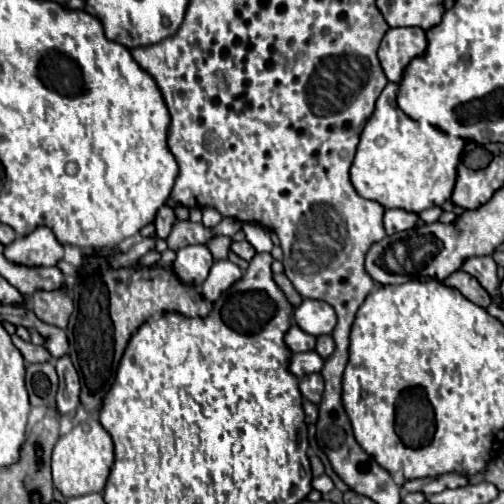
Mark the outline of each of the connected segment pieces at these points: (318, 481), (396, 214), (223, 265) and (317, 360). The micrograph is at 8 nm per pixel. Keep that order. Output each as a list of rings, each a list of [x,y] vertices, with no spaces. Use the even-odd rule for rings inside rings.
[[[326,474],[314,478],[314,480],[312,480],[312,486],[314,486],[314,490],[318,490],[320,494],[328,494],[330,490],[334,490],[334,482],[332,482],[330,476],[326,476]]]
[[[386,210],[384,212],[384,228],[388,234],[396,234],[402,230],[414,228],[418,222],[418,214],[406,210]]]
[[[218,260],[210,270],[208,280],[202,284],[202,296],[206,296],[206,300],[214,302],[240,276],[242,276],[242,270],[238,264],[234,264],[230,260]]]
[[[302,352],[302,354],[292,356],[290,372],[294,372],[294,376],[302,378],[302,376],[320,372],[322,366],[324,366],[324,360],[318,356],[318,352]]]

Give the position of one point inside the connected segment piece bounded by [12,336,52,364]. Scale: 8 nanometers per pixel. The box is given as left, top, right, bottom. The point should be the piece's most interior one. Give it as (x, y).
(31, 353)

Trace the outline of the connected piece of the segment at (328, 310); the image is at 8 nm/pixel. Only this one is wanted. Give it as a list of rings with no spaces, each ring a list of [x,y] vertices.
[[[302,300],[294,312],[294,320],[304,332],[312,336],[332,334],[336,328],[336,312],[328,302],[322,300]]]

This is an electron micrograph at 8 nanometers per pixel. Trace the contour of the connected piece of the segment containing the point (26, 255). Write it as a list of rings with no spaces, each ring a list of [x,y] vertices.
[[[38,226],[26,236],[18,236],[4,248],[4,256],[10,262],[26,266],[56,266],[64,256],[64,246],[56,240],[48,226]]]

